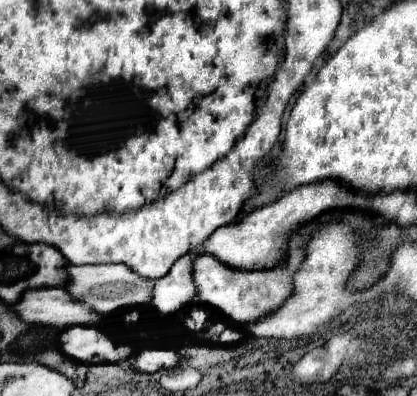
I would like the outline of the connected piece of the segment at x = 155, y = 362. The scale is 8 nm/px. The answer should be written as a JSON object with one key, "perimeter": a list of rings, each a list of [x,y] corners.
{"perimeter":[[[142,350],[128,364],[140,372],[158,372],[162,368],[174,368],[182,362],[182,356],[174,350]]]}

